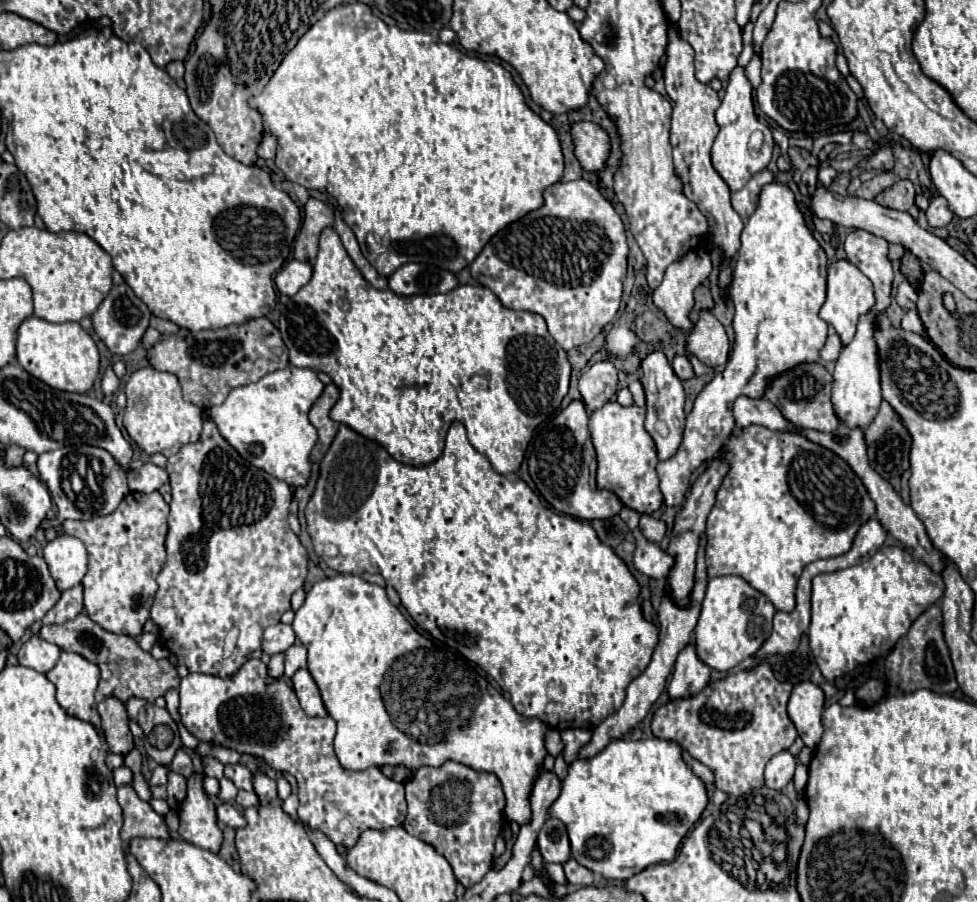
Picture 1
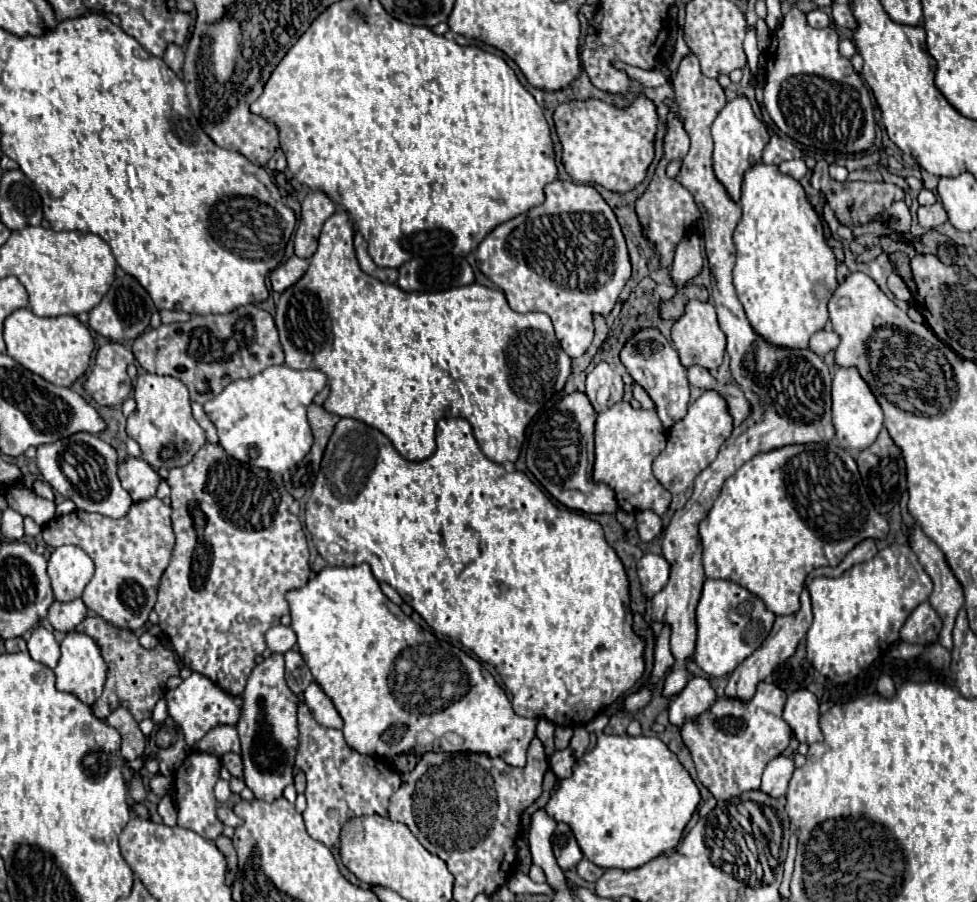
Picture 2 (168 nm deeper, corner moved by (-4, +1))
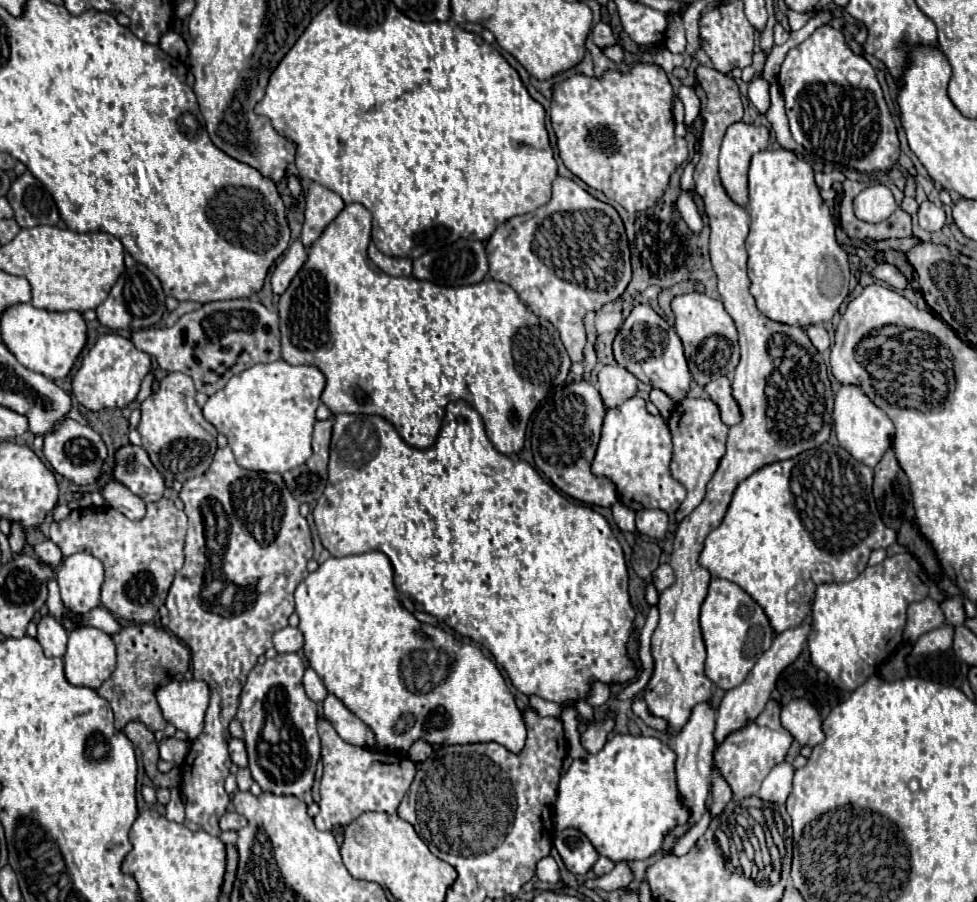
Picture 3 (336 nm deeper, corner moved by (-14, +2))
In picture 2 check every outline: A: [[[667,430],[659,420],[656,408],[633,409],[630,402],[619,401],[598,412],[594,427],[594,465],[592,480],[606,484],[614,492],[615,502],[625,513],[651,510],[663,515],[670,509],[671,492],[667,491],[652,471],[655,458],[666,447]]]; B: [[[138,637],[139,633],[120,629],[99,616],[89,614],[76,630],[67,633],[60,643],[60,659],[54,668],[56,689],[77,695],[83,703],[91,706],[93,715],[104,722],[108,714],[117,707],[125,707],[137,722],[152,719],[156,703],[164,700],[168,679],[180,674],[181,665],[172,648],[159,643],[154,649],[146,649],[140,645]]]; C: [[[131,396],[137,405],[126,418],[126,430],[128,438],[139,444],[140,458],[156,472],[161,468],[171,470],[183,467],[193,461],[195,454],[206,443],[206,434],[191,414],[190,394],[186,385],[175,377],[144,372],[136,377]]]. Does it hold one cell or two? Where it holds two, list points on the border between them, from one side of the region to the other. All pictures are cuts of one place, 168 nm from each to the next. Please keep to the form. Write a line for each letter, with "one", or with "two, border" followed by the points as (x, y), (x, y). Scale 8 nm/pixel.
A: one
B: two, border (76, 630), (84, 632), (97, 645), (107, 667), (101, 693), (92, 703), (92, 706)
C: one

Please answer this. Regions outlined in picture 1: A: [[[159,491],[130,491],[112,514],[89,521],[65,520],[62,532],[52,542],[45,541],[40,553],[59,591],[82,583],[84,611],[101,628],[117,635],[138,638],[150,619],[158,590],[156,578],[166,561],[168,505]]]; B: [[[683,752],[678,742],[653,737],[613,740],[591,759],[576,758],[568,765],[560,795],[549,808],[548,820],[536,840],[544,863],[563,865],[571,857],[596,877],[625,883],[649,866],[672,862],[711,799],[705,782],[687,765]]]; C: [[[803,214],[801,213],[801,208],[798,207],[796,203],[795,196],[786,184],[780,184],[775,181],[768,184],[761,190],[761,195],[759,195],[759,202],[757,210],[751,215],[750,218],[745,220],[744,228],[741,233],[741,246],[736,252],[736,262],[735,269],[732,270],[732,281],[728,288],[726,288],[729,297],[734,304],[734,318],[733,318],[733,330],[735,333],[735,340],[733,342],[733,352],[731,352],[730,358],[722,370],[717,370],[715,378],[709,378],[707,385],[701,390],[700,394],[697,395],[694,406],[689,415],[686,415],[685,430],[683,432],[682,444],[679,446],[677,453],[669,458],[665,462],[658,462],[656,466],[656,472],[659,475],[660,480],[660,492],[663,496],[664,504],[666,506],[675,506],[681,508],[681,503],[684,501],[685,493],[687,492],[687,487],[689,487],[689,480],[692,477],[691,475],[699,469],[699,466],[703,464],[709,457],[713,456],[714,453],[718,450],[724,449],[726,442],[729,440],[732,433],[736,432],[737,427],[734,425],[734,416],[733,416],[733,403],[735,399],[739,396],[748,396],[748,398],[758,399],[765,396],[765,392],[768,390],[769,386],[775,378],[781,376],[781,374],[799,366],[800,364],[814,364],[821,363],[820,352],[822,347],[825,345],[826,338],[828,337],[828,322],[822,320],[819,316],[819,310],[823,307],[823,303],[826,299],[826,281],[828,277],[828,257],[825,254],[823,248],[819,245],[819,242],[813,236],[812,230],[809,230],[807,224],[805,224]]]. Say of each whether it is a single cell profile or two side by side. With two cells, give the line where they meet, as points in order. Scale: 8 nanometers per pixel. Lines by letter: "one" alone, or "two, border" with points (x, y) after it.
A: two, border (61, 532), (78, 537), (86, 549), (87, 569), (82, 577), (82, 582)
B: two, border (549, 817), (557, 817), (564, 823), (569, 841), (570, 856)
C: one

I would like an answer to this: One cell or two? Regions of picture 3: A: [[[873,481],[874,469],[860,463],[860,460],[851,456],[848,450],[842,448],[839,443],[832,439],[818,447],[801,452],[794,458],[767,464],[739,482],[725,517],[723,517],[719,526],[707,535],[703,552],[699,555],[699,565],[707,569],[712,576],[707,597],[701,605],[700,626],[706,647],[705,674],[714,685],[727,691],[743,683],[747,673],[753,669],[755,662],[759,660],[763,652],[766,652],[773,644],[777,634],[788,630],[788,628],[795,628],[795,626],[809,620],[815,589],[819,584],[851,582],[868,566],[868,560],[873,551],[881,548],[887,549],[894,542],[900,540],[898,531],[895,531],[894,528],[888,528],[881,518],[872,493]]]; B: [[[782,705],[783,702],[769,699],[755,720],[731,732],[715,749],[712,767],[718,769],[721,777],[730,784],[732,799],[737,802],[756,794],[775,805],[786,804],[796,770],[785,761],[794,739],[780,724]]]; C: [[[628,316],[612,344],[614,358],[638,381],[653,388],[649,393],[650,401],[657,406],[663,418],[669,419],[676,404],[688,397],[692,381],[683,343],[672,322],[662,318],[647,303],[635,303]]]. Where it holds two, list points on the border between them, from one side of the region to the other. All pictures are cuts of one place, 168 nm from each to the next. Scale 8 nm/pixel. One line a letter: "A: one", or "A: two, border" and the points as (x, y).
A: two, border (712, 578), (721, 577), (728, 579), (742, 587), (763, 610), (774, 629), (775, 635)
B: two, border (784, 761), (778, 763), (762, 780), (759, 785), (758, 794)
C: two, border (653, 388), (661, 389), (676, 403)

